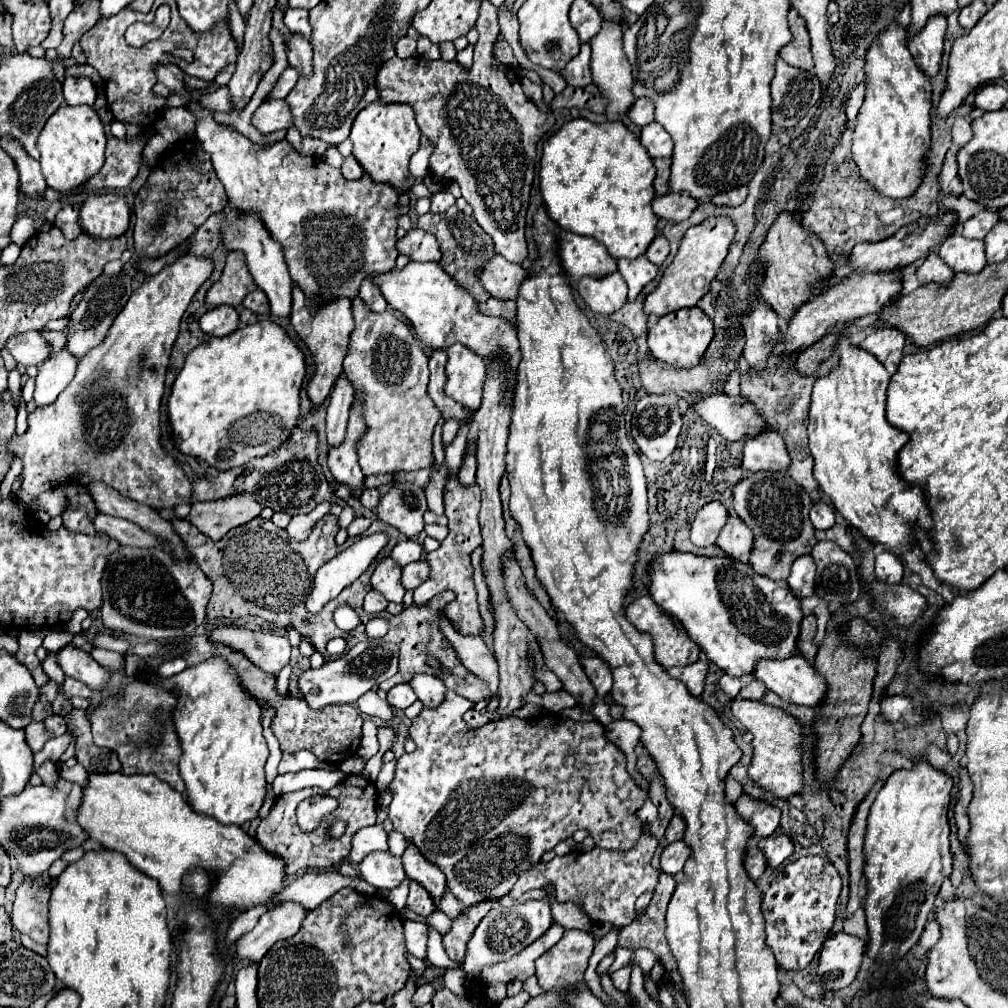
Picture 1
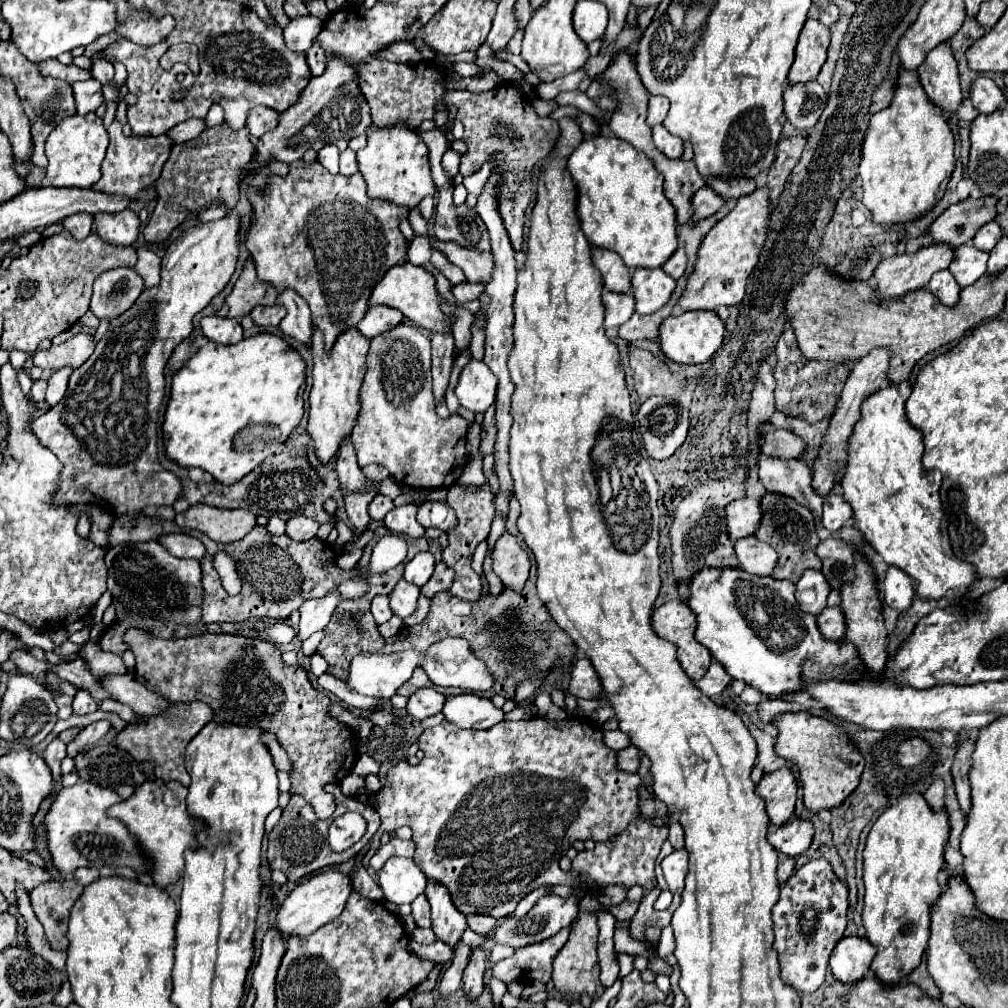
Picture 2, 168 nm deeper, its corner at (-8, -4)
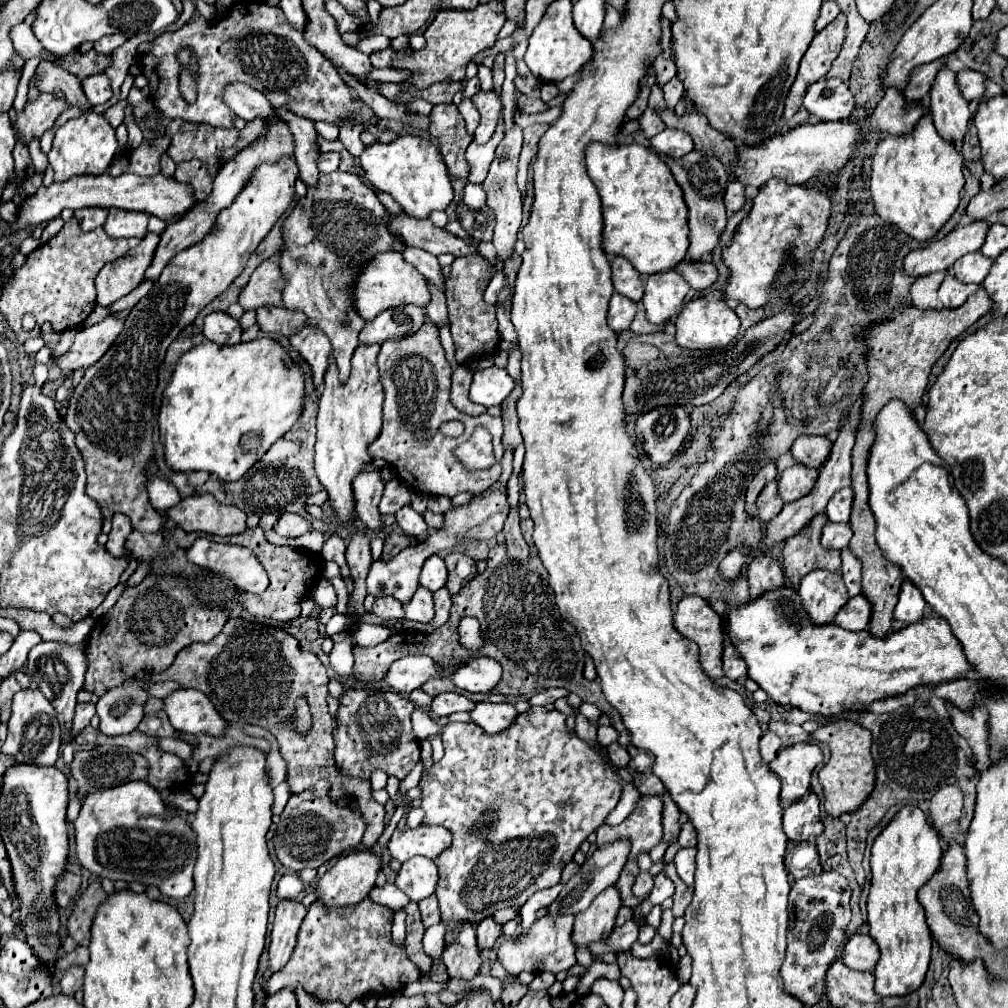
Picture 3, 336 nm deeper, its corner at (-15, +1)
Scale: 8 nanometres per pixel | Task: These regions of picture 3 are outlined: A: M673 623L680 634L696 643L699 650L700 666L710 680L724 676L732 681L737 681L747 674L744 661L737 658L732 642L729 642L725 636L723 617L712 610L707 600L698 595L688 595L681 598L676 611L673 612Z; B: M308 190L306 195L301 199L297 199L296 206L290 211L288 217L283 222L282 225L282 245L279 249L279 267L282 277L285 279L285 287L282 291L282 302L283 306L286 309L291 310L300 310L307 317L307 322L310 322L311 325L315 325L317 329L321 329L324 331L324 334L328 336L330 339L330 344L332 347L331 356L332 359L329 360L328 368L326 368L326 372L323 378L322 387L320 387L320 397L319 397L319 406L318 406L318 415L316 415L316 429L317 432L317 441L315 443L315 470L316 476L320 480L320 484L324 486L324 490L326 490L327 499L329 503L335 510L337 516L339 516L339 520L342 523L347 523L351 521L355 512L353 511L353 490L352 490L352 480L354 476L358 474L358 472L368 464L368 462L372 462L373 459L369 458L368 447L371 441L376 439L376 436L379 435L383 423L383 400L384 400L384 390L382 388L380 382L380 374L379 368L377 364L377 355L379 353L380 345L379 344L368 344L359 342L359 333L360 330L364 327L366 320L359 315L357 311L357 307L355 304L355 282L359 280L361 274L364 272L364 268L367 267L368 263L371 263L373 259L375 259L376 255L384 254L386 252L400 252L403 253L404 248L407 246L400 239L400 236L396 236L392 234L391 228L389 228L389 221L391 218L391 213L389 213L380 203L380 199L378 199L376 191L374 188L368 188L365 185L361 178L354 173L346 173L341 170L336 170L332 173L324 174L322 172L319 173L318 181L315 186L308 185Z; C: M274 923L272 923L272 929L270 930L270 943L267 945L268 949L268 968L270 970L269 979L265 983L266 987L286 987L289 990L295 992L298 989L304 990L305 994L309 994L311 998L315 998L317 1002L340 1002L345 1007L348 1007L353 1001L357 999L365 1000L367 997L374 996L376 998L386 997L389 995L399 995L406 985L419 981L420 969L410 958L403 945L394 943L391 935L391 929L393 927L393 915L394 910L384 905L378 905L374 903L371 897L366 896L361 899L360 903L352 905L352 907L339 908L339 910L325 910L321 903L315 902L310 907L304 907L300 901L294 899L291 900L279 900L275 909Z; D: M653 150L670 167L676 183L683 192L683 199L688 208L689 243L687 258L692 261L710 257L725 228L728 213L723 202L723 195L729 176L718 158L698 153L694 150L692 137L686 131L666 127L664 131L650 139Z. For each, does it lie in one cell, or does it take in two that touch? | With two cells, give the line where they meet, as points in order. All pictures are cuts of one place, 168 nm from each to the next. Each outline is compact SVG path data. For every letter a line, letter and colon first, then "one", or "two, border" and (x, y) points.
A: two, border (727, 640), (722, 645), (721, 669), (723, 675)
B: two, border (359, 342), (350, 357), (350, 371), (344, 381), (339, 378), (337, 366), (332, 358)
C: two, border (307, 909), (297, 931), (295, 945), (289, 959), (275, 973), (270, 973)
D: two, border (693, 150), (679, 158), (674, 158), (663, 152), (658, 153)

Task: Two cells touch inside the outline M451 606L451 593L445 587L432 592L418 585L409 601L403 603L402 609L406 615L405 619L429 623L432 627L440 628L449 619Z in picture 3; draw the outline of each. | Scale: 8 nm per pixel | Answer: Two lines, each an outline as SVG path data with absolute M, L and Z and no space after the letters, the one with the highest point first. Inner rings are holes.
M418 585L409 601L402 605L404 615L406 615L405 619L415 622L419 621L423 624L428 624L433 619L435 614L433 607L433 592L425 589L422 585Z
M445 587L437 589L433 592L434 617L429 624L432 627L440 628L440 626L449 619L449 612L452 606L451 593Z

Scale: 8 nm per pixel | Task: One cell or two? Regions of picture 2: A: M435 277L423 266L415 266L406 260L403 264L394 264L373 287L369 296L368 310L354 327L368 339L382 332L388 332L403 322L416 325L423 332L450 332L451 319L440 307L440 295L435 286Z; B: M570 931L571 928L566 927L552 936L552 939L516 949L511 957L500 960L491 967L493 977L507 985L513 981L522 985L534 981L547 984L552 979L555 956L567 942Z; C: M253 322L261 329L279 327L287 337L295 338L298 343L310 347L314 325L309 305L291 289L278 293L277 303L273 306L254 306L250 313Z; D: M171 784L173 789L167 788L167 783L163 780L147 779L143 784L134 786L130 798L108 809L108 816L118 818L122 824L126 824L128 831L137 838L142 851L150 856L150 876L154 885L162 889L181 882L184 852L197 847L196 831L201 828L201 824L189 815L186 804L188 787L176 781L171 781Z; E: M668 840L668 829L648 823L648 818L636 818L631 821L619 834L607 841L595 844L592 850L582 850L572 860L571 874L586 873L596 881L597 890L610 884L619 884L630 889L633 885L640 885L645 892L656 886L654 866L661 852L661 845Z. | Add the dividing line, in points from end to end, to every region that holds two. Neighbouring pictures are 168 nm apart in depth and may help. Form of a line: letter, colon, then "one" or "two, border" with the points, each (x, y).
A: two, border (368, 308), (377, 304), (388, 305), (399, 310), (405, 321)
B: one
C: two, border (277, 303), (281, 304), (286, 310), (278, 326)
D: one
E: one

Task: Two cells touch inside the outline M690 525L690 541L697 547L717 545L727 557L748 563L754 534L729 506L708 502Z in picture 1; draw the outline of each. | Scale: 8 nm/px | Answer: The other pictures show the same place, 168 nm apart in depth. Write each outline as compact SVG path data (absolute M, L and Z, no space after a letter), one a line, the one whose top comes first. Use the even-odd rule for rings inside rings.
M708 502L700 508L690 525L690 541L697 547L712 546L728 521L729 506L721 502Z
M728 509L728 521L725 521L724 528L717 538L716 545L726 552L727 557L748 563L752 552L754 534L743 520L734 513L733 509Z

